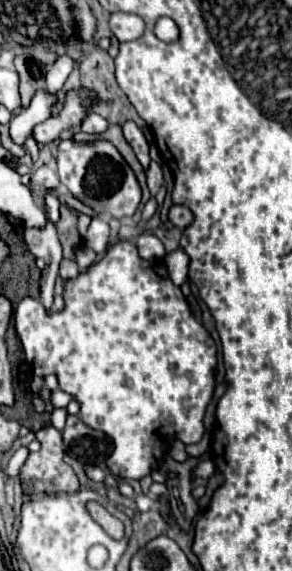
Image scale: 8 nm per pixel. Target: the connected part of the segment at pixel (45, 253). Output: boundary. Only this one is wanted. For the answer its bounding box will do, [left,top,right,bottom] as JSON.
[25,222,63,308]

